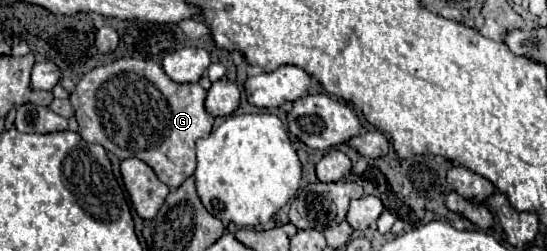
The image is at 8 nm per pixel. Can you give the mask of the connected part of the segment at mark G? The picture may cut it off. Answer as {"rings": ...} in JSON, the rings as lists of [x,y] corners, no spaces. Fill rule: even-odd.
{"rings":[[[121,58],[87,72],[77,82],[77,88],[69,100],[79,122],[79,134],[87,142],[97,142],[119,158],[135,156],[143,160],[167,186],[177,188],[195,172],[195,142],[199,138],[207,138],[213,128],[213,116],[205,110],[205,96],[207,92],[199,84],[173,82],[153,60]]]}

